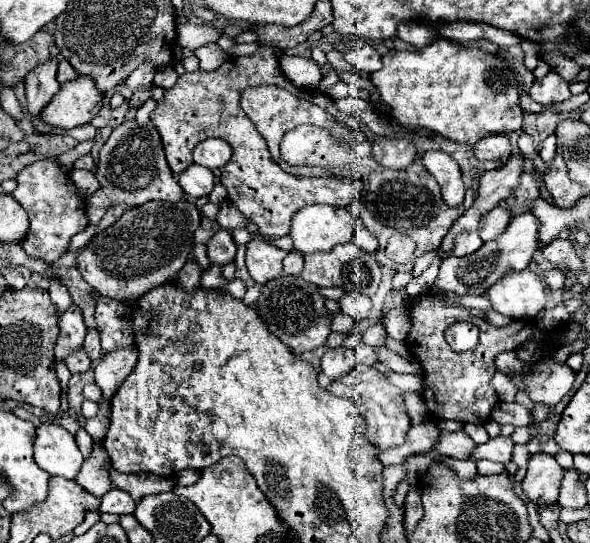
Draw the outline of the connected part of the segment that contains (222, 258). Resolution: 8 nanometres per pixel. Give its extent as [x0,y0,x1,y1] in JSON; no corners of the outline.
[207,230,235,266]

